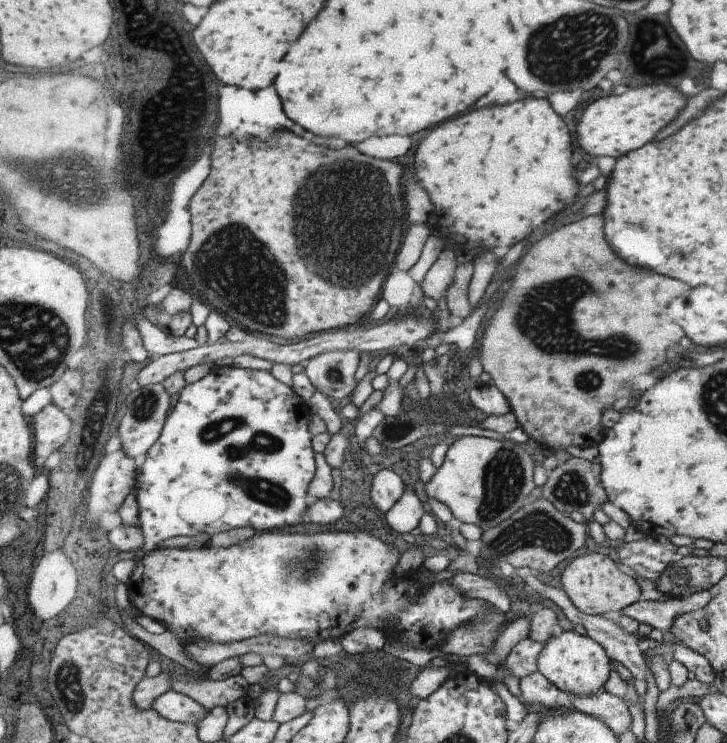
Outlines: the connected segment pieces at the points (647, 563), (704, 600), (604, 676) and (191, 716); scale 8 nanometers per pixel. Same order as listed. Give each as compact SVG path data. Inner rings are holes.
M650 534L640 541L622 543L616 556L623 568L657 584L665 569L677 559L674 552L677 546L665 534Z
M701 591L686 597L667 596L659 601L639 601L620 614L626 614L662 633L673 632L677 618L700 613L711 601L709 592Z
M575 631L562 632L558 638L551 637L540 654L538 670L543 673L555 686L570 694L578 696L597 695L597 692L607 684L609 671L613 672L612 659L601 643L595 642L588 635L581 636Z
M175 691L162 694L152 706L162 717L177 723L198 724L210 713L192 696Z

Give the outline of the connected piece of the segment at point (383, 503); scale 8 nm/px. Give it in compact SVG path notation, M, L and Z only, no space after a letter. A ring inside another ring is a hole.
M383 469L375 474L371 484L371 500L382 512L391 510L406 489L403 478L393 470Z

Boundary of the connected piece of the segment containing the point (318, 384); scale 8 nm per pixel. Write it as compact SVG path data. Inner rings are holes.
M354 350L321 353L304 363L304 372L311 379L316 390L330 400L345 398L357 386L355 372L357 372L358 358L359 353Z

